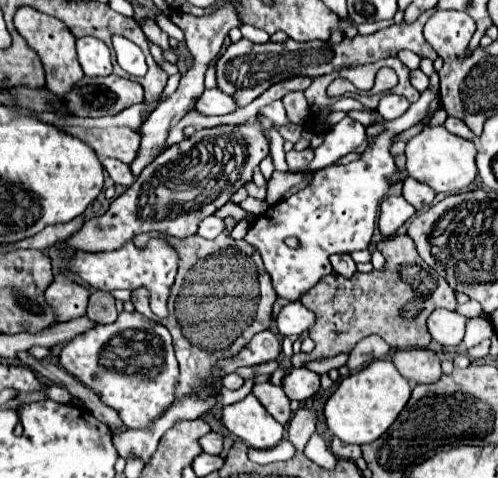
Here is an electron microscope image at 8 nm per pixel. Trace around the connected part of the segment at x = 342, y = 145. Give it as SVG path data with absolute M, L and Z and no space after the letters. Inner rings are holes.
M345 116L339 124L335 124L331 128L331 132L327 132L323 136L323 144L319 148L315 148L315 158L311 160L311 164L307 168L321 170L325 166L339 162L339 158L343 158L349 152L355 152L359 146L363 146L365 138L367 138L367 128L361 122Z

